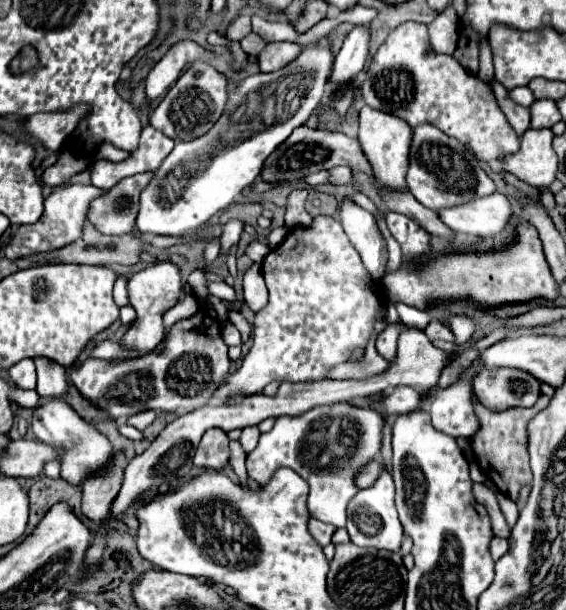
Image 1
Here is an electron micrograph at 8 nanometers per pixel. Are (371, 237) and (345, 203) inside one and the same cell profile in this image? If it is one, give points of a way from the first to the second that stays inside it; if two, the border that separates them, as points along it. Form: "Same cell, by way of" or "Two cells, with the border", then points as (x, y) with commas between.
Same cell, by way of (357, 220)

